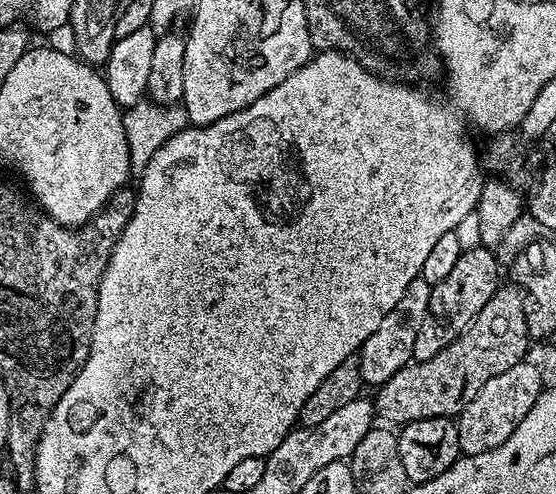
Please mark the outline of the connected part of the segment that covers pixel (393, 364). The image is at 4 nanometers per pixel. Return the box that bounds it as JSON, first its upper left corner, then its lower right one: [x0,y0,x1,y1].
[358,277,432,386]

